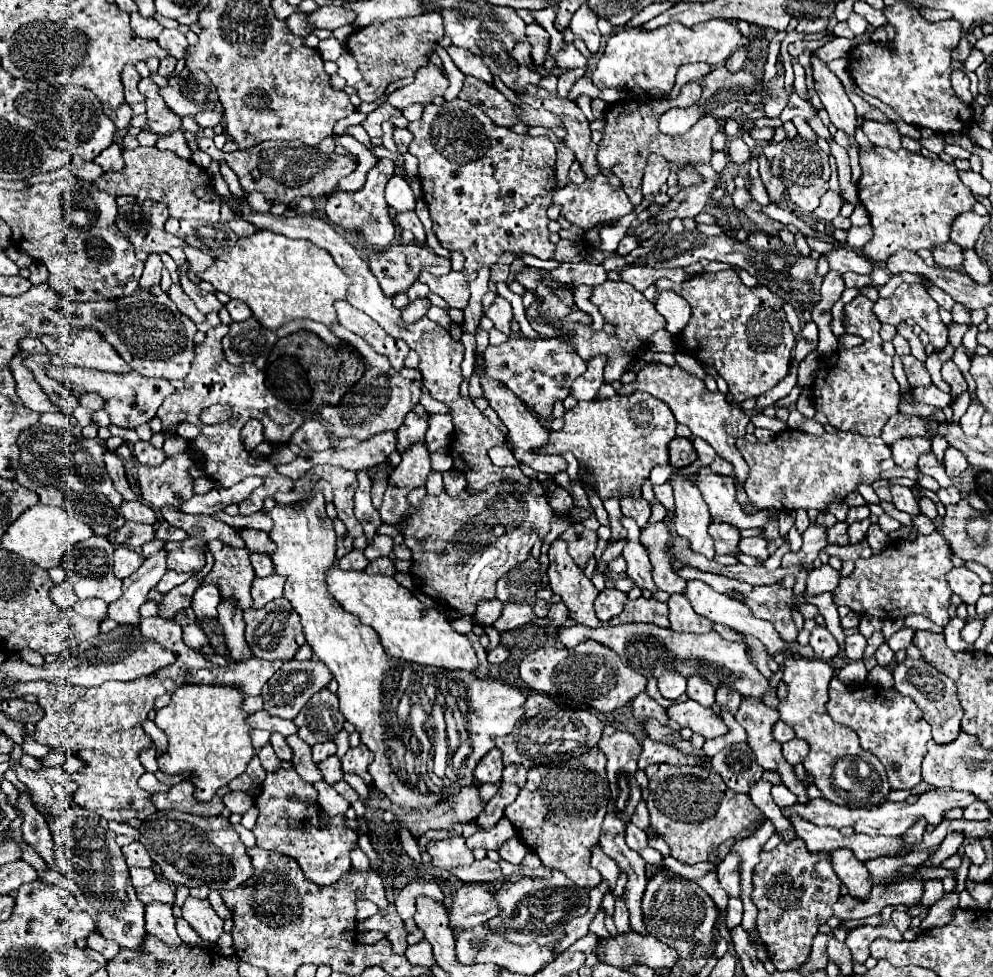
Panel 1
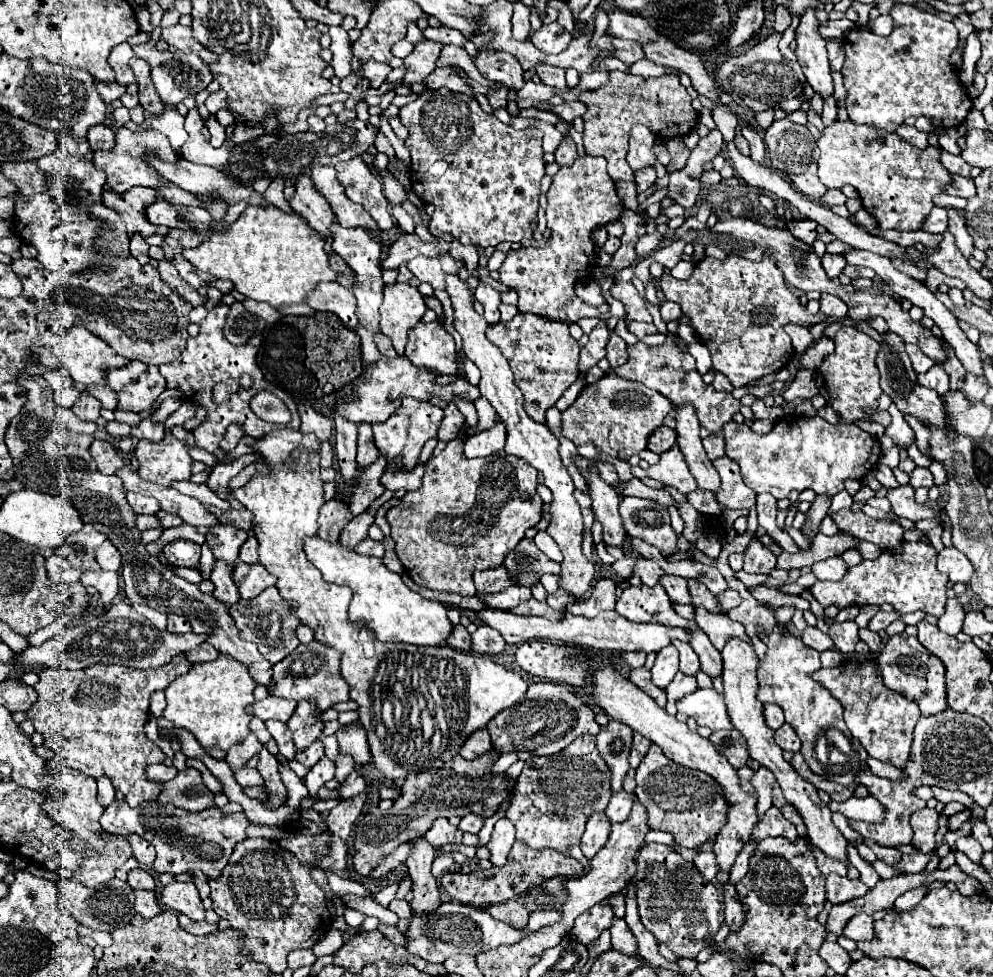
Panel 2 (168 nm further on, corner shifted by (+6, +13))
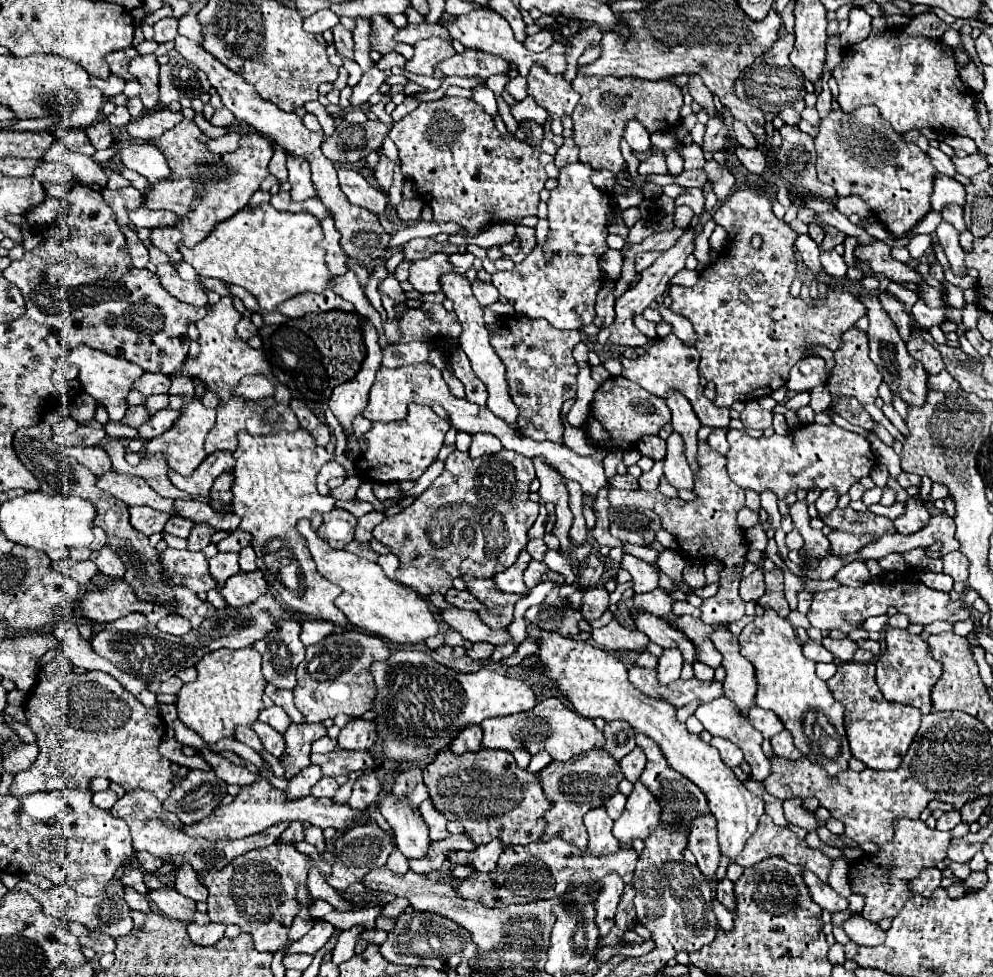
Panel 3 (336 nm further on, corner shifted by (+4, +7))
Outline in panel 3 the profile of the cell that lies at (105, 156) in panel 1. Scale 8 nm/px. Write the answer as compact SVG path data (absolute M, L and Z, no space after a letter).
M103 121L97 123L97 125L93 125L93 127L89 127L85 133L87 133L87 137L89 137L89 141L91 141L91 145L93 145L95 149L107 149L107 147L113 145L111 129L109 129L109 125L103 123Z

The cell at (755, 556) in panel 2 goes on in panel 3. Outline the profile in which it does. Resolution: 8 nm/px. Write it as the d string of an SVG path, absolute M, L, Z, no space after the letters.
M759 567L757 571L753 571L751 575L741 579L739 595L745 601L757 601L763 593L765 593L765 571Z

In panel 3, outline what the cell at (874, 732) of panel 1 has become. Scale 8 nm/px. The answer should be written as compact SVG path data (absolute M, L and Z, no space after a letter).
M839 663L837 673L827 681L827 687L845 707L845 731L853 757L863 761L869 769L897 769L919 729L921 711L883 697L875 683L875 663Z

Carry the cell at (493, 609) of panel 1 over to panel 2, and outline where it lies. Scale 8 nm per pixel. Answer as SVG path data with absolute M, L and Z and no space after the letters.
M505 565L497 567L497 569L487 569L487 571L473 573L473 583L475 583L475 589L477 589L477 597L499 593L499 591L515 585L515 581L509 575L509 571L505 569Z

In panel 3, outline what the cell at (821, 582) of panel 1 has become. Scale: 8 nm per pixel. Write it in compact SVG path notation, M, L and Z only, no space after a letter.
M853 561L853 563L847 563L843 565L837 573L835 573L835 581L839 581L841 585L847 585L847 587L861 587L867 583L867 579L871 577L869 569L865 563L861 561Z

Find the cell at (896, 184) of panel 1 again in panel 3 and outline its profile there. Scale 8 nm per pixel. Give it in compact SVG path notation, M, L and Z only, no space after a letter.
M875 105L859 107L853 113L831 111L821 121L815 149L819 179L835 187L839 197L861 197L871 207L871 215L895 237L907 235L931 211L931 191L937 171L929 155L895 133L881 119Z

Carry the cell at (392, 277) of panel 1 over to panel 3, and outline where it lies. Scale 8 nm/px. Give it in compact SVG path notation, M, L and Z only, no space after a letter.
M411 239L409 243L405 243L403 245L403 255L405 255L405 259L407 261L417 261L417 259L425 259L425 257L431 257L433 253L437 253L437 251L445 251L447 249L447 253L451 255L451 253L457 253L457 247L453 247L453 245L447 245L447 243L435 243L433 239Z

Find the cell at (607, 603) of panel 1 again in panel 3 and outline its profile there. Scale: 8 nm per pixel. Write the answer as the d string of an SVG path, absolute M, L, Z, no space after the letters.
M603 585L601 587L593 587L583 595L581 613L583 613L585 621L599 619L607 611L607 607L609 607L609 593L607 593L607 589Z

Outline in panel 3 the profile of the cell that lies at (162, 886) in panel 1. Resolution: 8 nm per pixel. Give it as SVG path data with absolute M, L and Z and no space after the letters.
M137 867L127 869L127 871L123 873L121 881L123 881L125 887L133 887L135 891L139 891L139 893L143 893L143 895L147 895L147 891L149 891L147 885L145 885L145 881L143 881L143 873L141 873L141 869L137 869Z

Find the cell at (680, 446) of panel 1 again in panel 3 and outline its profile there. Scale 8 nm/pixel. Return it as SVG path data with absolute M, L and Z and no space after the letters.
M649 435L649 437L643 437L639 441L639 447L637 449L643 455L651 457L653 461L661 461L665 457L665 447L667 447L667 443L659 435Z

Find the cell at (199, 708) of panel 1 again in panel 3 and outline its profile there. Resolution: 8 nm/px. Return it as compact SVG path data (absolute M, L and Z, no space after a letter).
M219 649L207 653L197 665L197 679L185 683L177 695L177 715L183 725L197 731L207 745L235 735L235 727L253 725L263 709L261 697L267 681L261 673L261 655L247 649Z

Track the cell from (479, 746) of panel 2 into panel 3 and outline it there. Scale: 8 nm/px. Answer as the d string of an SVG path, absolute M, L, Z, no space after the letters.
M467 727L467 731L461 731L455 739L455 743L451 743L451 751L455 755L463 755L467 751L475 753L481 751L481 741L483 741L483 731L481 727Z

